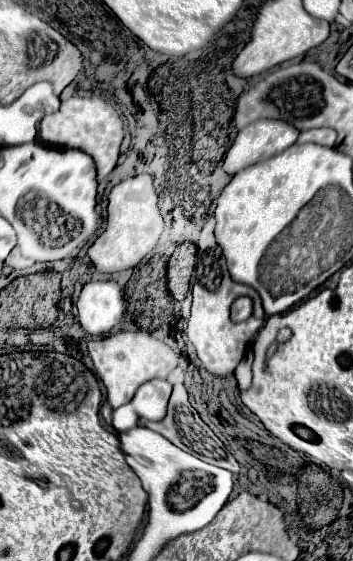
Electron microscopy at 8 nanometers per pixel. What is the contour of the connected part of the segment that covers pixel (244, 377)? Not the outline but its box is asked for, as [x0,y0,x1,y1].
[234,349,253,392]

